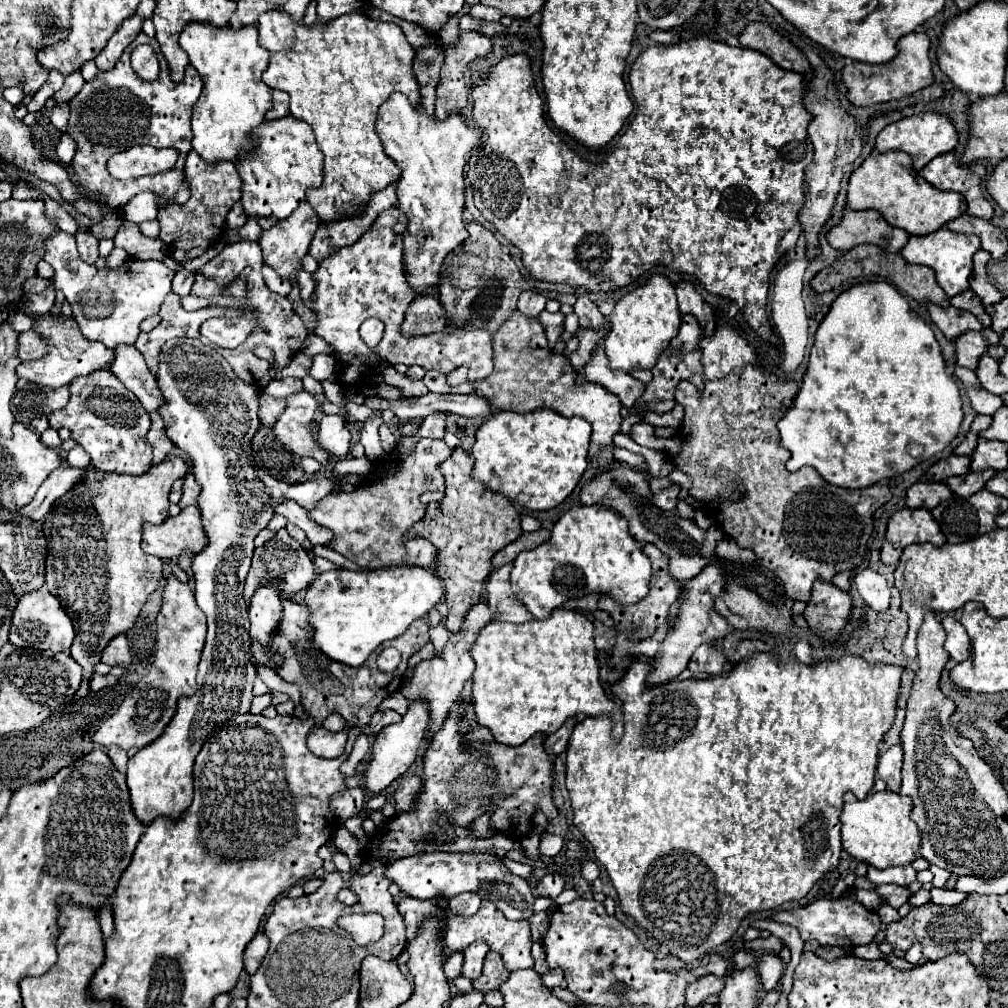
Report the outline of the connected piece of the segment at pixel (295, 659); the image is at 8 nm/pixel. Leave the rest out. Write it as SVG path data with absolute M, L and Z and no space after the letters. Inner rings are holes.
M282 599L282 605L284 605L284 613L282 613L282 623L280 623L280 629L274 637L274 651L284 655L284 663L280 669L276 669L276 665L272 665L268 661L268 651L264 651L262 647L258 647L258 643L252 643L252 655L258 659L258 663L264 663L268 667L272 667L284 681L288 683L296 683L300 685L300 695L302 695L302 705L306 709L306 713L310 717L314 717L315 725L312 729L312 733L307 736L307 746L314 755L320 755L320 757L328 757L328 759L334 759L334 757L340 757L344 753L344 745L346 745L346 737L348 737L348 729L350 725L340 731L340 733L332 733L332 731L326 731L322 727L322 721L332 715L332 713L338 713L346 719L346 723L352 723L352 725L368 725L370 717L378 711L378 705L388 697L392 695L394 691L398 691L402 687L402 675L408 667L408 659L418 653L428 641L430 641L430 635L428 635L428 623L418 619L414 621L408 629L406 629L406 635L400 635L398 639L386 643L388 647L396 647L402 655L402 661L398 665L396 671L392 673L384 673L378 669L376 665L376 657L378 657L378 651L374 657L370 657L362 667L354 669L354 667L346 667L344 663L336 663L332 659L328 659L326 655L322 655L316 647L314 647L314 641L312 641L312 627L308 625L308 609L304 605L294 605L292 601L286 601Z

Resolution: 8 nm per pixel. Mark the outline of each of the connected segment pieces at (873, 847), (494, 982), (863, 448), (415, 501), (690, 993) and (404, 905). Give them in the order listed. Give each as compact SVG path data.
M894 791L870 793L864 801L858 801L852 793L844 795L842 821L842 847L856 861L872 865L876 869L886 869L894 865L910 865L918 857L920 831L910 819L912 799L902 797Z
M490 951L484 959L484 971L482 971L482 977L478 977L472 985L476 991L482 991L482 993L488 993L488 991L494 991L498 989L506 979L510 977L510 971L504 967L502 963L502 957L494 951Z
M872 281L858 283L838 295L820 323L804 383L800 385L794 405L778 421L778 429L782 445L792 453L786 463L788 471L810 465L824 481L836 487L862 489L882 479L902 475L920 461L944 451L958 435L962 415L958 385L954 377L946 373L940 345L932 329L910 309L908 301L890 283Z
M420 439L412 455L398 455L398 461L382 461L384 469L398 467L394 477L382 479L374 477L362 485L358 485L352 493L330 493L326 495L316 509L308 511L310 517L334 531L334 541L330 547L356 565L364 569L382 569L388 565L410 563L420 567L434 569L436 549L426 539L406 539L406 531L424 517L424 505L420 503L420 495L426 491L442 491L444 493L444 479L438 471L438 465L444 463L452 455L450 447L444 439Z
M714 975L700 977L700 979L696 979L694 983L688 985L688 989L686 989L686 1005L688 1005L688 1007L700 1005L708 995L720 993L722 987L724 987L724 981L720 981L720 979L714 977Z
M414 897L400 899L398 911L404 917L408 941L412 941L416 937L416 931L418 931L418 927L422 925L422 921L426 917L430 917L430 915L442 915L442 909L436 907L432 901L422 901L422 899L414 899Z

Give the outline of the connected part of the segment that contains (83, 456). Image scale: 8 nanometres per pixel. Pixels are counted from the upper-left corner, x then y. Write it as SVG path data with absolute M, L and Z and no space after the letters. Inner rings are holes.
M76 445L76 447L66 455L66 463L68 463L70 467L85 469L90 465L91 460L88 453L80 447L80 445Z

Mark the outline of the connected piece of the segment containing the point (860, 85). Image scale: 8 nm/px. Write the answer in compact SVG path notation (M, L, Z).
M908 33L898 41L898 54L892 61L882 65L866 65L866 63L850 63L842 69L842 83L848 89L848 101L852 105L876 105L892 99L900 99L906 95L912 95L924 87L928 87L934 81L932 65L930 65L930 39L920 33Z

